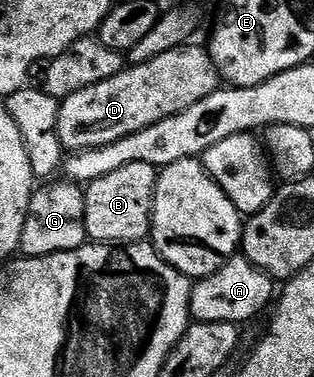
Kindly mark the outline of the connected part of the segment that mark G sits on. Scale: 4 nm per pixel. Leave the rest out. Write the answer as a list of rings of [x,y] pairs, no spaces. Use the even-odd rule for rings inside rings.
[[[69,179],[61,180],[42,183],[35,188],[32,203],[28,207],[28,219],[24,223],[21,256],[43,257],[60,251],[72,251],[87,244],[86,195],[83,186]]]

